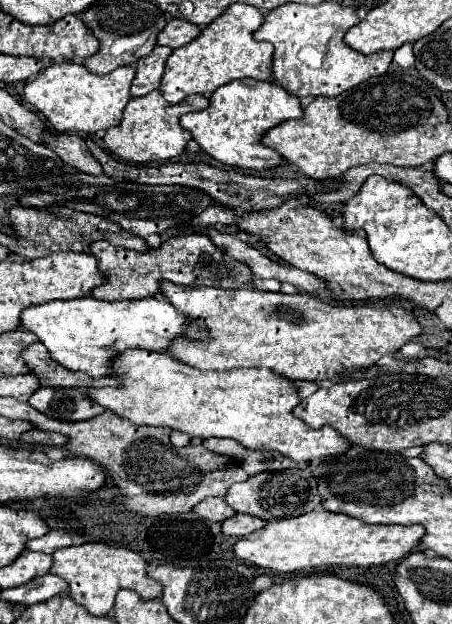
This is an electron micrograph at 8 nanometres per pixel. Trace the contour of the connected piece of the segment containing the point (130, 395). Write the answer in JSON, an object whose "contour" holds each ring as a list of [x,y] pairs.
{"contour":[[[134,348],[116,358],[114,372],[122,380],[122,388],[90,388],[86,392],[94,402],[134,424],[168,426],[192,438],[232,438],[252,450],[276,450],[294,462],[310,462],[314,458],[330,460],[352,448],[348,438],[332,426],[314,430],[296,418],[292,410],[300,404],[298,386],[268,368],[208,372],[188,366],[166,352],[156,354]]]}

